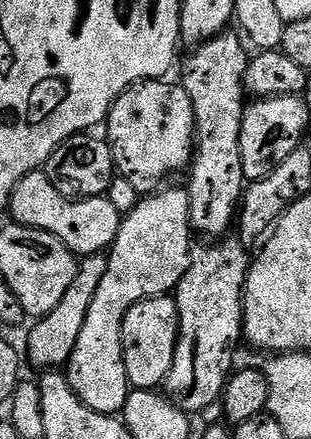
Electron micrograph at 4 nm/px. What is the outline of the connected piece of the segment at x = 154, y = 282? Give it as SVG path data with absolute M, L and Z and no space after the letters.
M166 186L159 191L143 195L138 205L123 215L120 234L108 250L108 270L104 273L104 279L100 281L100 287L96 289L96 294L92 297L92 306L88 309L88 318L84 318L84 326L80 329L76 350L72 350L72 358L64 369L71 388L80 402L101 415L113 416L121 413L132 391L130 379L126 377L122 349L122 327L128 310L132 310L132 306L136 306L141 300L147 300L150 296L173 293L178 287L180 278L184 278L188 270L192 247L188 194L185 187L170 187Z

